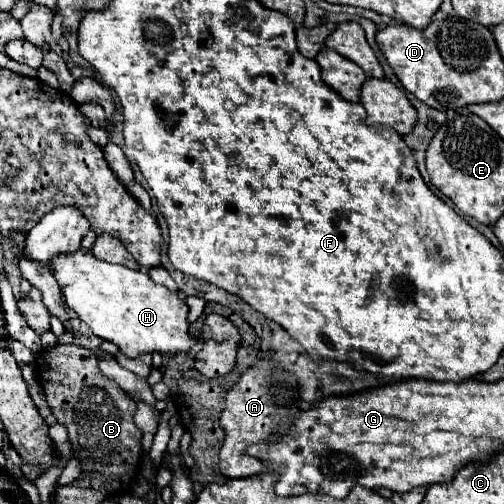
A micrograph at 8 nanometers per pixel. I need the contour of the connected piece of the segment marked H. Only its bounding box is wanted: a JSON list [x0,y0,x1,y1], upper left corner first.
[50,250,190,358]

